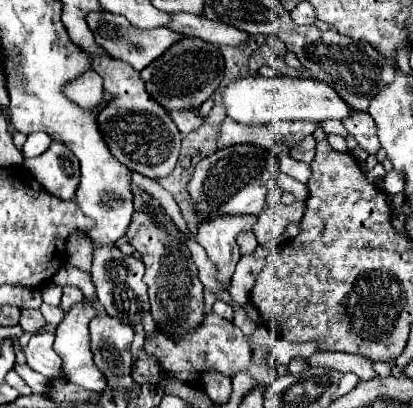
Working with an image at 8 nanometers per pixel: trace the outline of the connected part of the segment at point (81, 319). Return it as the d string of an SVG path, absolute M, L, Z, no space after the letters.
M82 299L80 303L76 303L70 311L64 313L64 319L60 321L60 325L56 327L56 341L54 341L54 351L62 357L64 361L64 371L68 375L70 383L76 383L84 389L106 389L106 377L102 375L102 371L98 371L98 367L92 361L92 351L90 351L90 337L88 337L88 323L98 315L98 309L92 301Z

